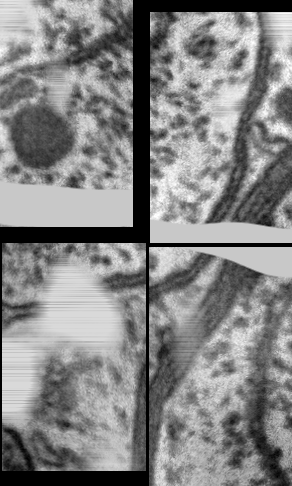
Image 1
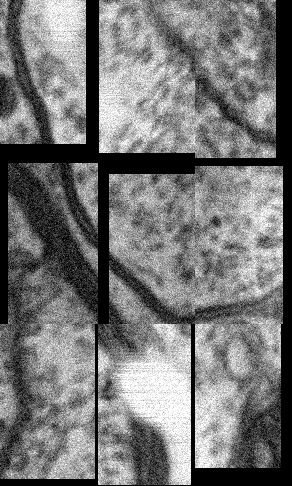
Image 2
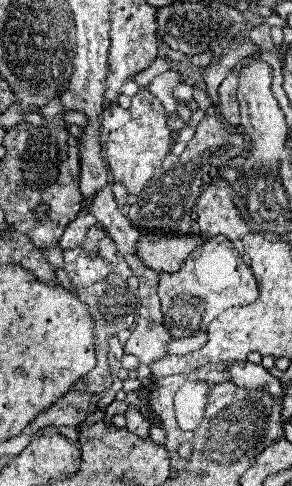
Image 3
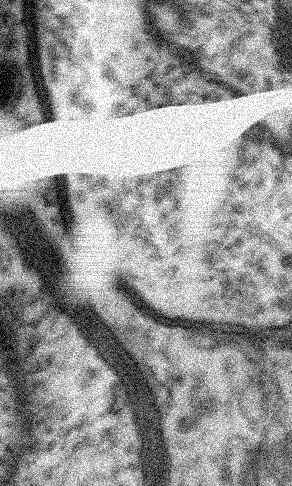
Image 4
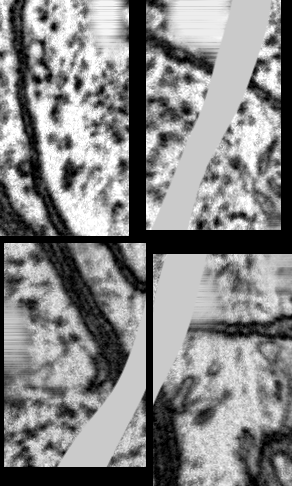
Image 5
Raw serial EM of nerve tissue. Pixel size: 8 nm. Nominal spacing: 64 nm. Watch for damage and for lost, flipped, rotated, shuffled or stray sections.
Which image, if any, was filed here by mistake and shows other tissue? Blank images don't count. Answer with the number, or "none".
3

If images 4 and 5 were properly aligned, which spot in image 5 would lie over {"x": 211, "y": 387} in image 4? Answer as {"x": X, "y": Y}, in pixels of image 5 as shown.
{"x": 226, "y": 380}

